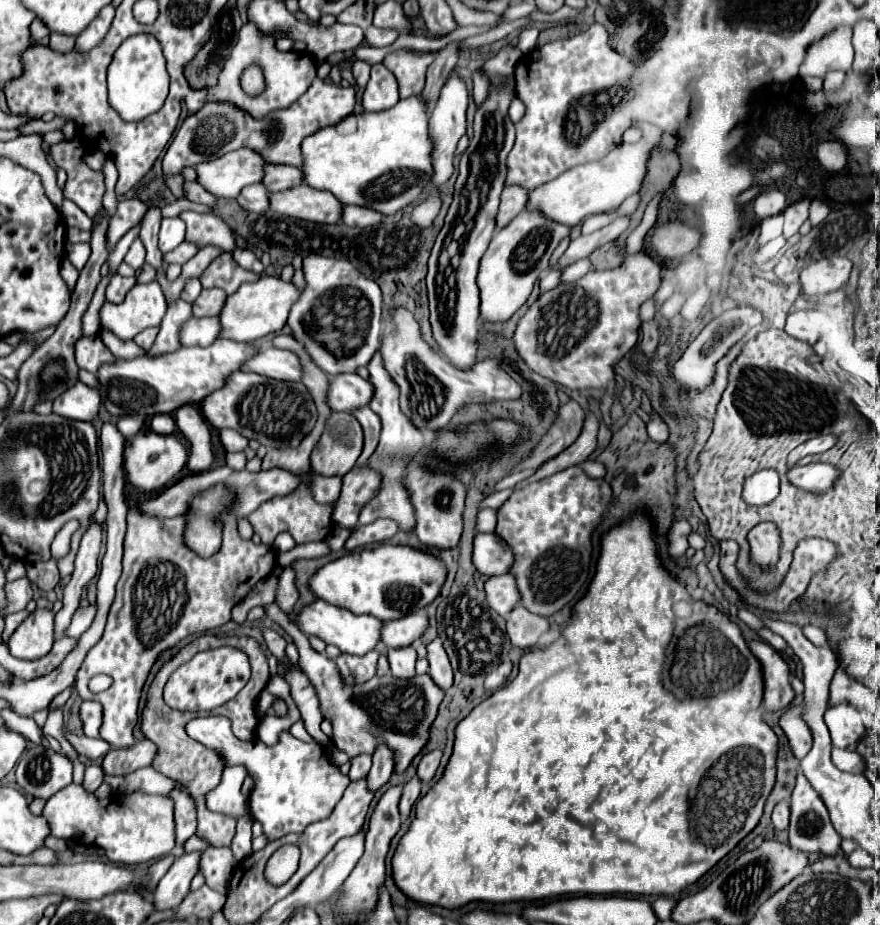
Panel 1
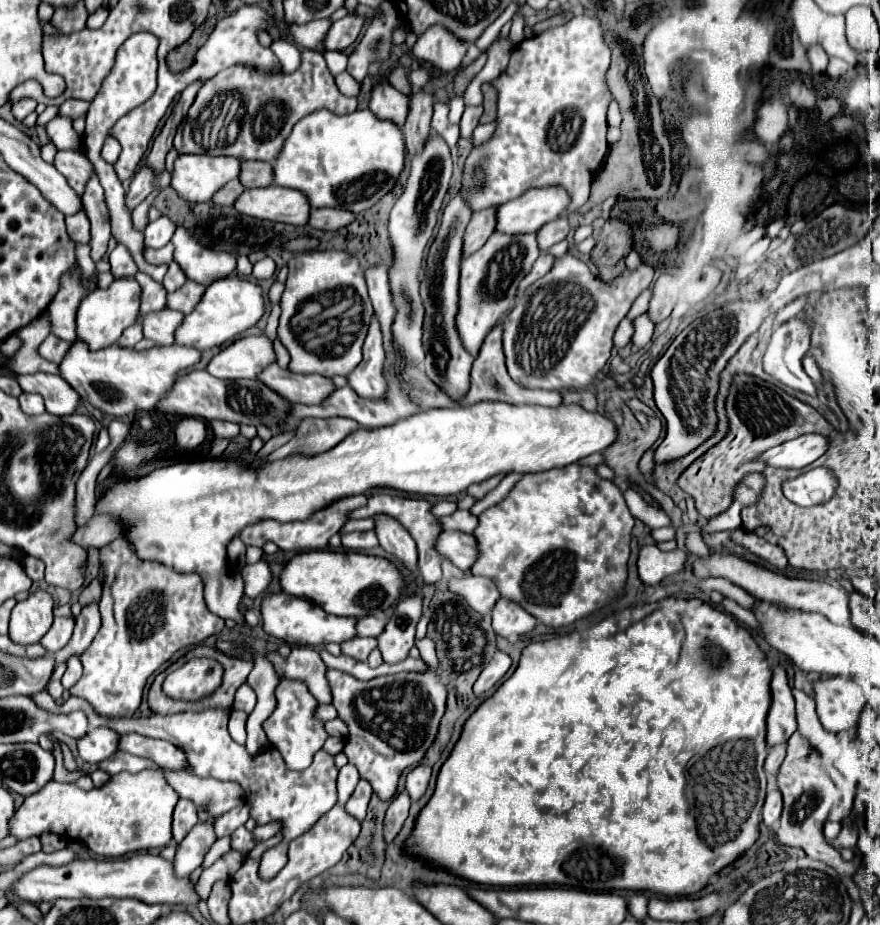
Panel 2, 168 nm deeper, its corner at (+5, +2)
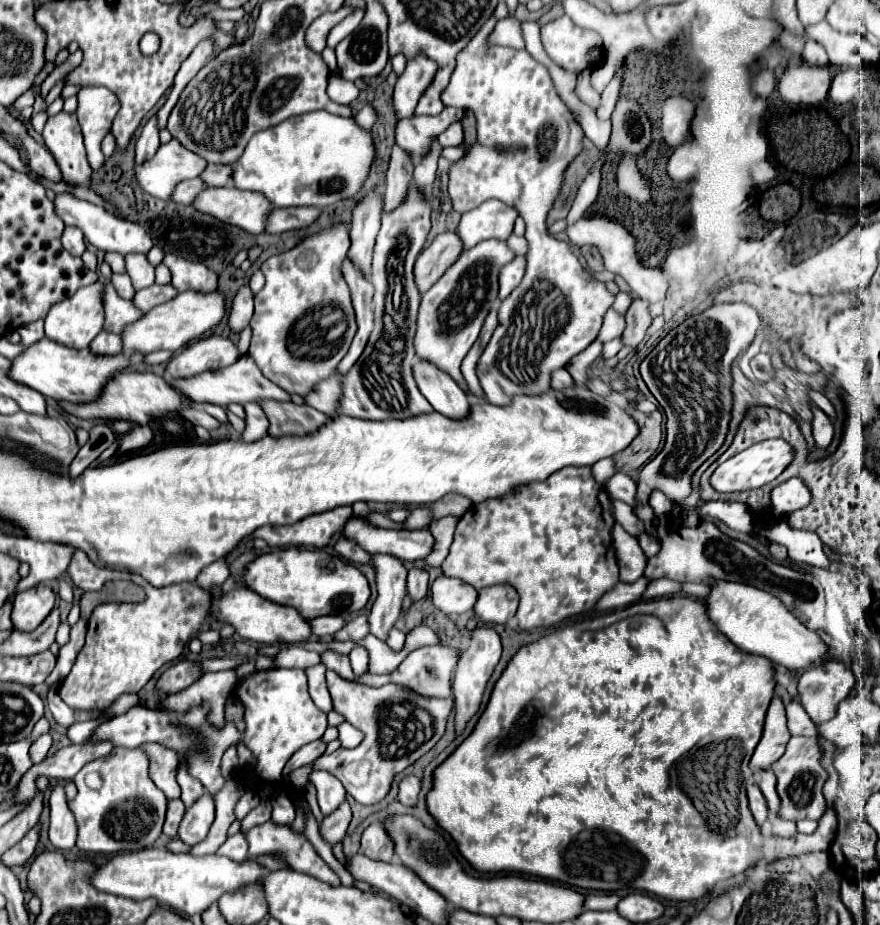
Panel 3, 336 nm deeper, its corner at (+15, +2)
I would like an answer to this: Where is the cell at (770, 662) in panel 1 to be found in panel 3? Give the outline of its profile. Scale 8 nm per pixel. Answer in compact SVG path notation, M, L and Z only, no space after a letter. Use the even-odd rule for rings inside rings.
M774 697L768 707L764 733L752 755L750 767L754 771L770 769L784 755L788 739L790 739L790 733L786 727L786 709L784 709L784 703L780 701L780 697Z

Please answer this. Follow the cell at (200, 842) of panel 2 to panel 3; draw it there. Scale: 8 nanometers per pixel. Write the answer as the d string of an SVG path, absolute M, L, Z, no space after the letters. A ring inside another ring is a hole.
M204 793L194 801L190 809L186 809L178 837L188 845L196 845L208 835L212 821L214 821L214 799L210 793Z

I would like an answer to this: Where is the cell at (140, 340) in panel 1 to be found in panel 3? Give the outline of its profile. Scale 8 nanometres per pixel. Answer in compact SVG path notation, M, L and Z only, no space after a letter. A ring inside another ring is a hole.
M100 333L94 337L88 347L94 355L118 355L120 353L120 337L116 333Z

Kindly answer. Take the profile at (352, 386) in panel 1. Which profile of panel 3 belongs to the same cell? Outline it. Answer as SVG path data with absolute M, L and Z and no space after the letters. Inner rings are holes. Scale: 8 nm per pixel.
M242 355L236 365L224 367L224 369L216 369L216 371L204 371L192 377L184 377L184 379L166 379L180 395L188 397L194 403L214 403L220 407L226 407L230 403L250 403L250 401L258 401L258 399L276 399L276 401L290 401L290 395L284 393L284 389L280 389L276 383L268 381L260 369L256 369L256 363L252 361L252 357Z

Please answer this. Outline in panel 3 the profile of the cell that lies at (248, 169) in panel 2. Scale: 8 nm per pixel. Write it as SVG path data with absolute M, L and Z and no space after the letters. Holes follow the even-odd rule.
M208 163L206 169L202 171L200 179L208 185L208 187L224 187L228 185L228 173L230 173L230 165L214 165Z

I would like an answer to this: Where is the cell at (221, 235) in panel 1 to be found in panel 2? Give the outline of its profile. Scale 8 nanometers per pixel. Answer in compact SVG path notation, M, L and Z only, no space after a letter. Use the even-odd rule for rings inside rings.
M186 227L176 229L172 243L176 247L174 261L192 281L210 285L210 281L228 277L236 271L236 257L232 253L202 245Z

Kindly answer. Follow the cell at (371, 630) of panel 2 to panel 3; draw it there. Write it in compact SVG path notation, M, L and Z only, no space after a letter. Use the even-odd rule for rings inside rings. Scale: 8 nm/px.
M324 615L324 617L314 617L308 621L310 625L310 631L312 631L312 637L326 637L326 635L334 635L338 629L344 627L344 619L336 617L336 615Z

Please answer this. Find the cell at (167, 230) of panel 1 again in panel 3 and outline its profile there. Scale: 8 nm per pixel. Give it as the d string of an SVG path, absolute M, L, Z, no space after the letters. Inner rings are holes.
M68 193L56 195L54 205L56 205L58 217L66 225L78 227L84 233L84 237L88 239L88 243L94 245L96 249L104 251L104 253L114 251L114 253L120 253L120 255L130 255L130 253L148 253L152 249L152 239L148 237L148 231L142 225L118 219L118 217L114 217L112 213L108 213L106 209L102 209L98 205L92 205L88 201L80 201L80 199L76 199Z

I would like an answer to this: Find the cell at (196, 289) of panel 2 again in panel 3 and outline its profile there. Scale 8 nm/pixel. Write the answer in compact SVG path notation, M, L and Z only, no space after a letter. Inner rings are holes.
M154 283L154 285L146 287L146 289L136 291L132 303L134 303L140 311L146 313L148 309L152 309L152 307L164 303L164 301L170 301L170 299L176 297L176 295L178 295L178 291L176 291L172 285L156 285L156 283Z

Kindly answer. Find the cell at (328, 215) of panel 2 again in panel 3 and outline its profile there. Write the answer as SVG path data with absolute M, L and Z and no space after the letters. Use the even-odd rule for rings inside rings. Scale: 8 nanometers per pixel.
M270 209L266 215L266 227L264 233L284 233L290 229L302 229L308 227L316 217L320 209Z

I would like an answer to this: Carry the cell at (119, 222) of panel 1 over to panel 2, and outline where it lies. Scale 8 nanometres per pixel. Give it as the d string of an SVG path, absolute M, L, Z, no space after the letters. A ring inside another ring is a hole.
M144 165L144 167L134 175L134 179L132 179L132 183L130 183L130 189L128 189L128 193L126 193L126 207L128 207L130 211L136 209L136 207L140 205L140 201L148 197L148 193L152 191L152 185L154 185L154 183L158 183L160 187L166 187L166 185L170 183L170 173L164 171L160 177L154 177L154 173Z

